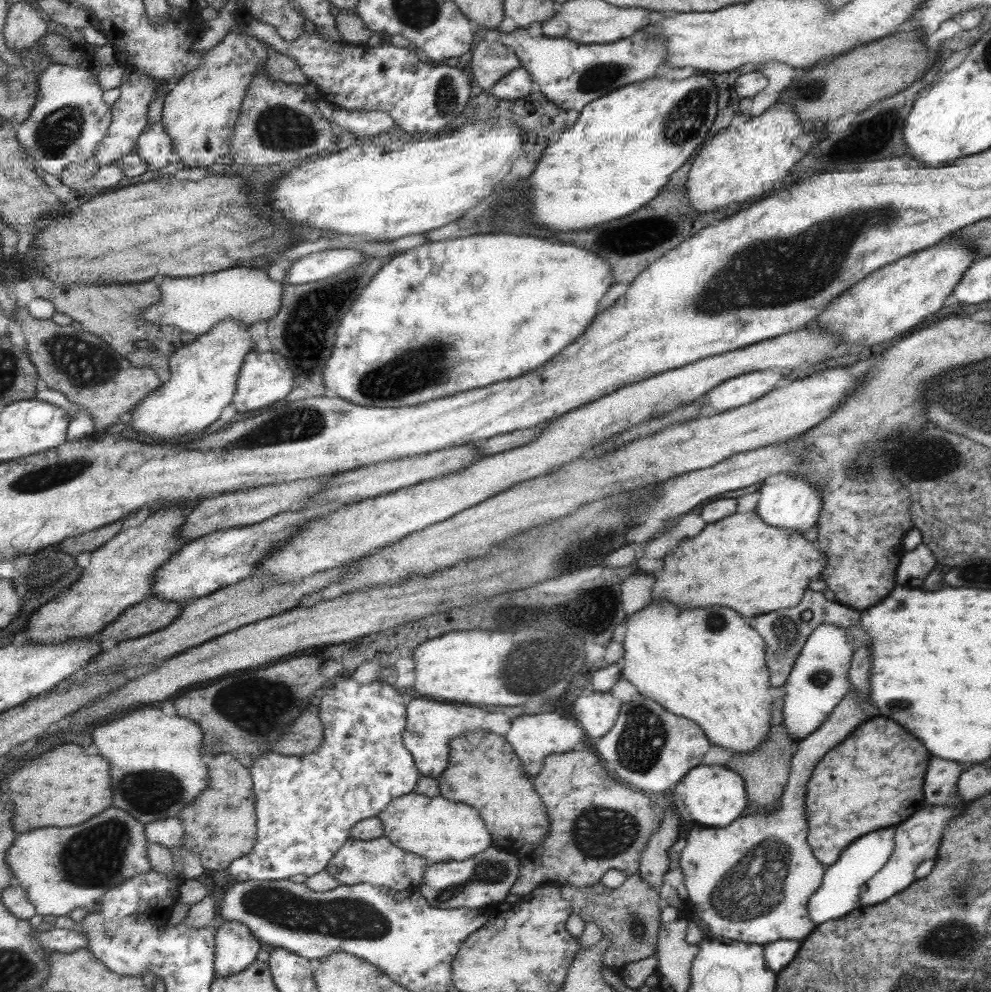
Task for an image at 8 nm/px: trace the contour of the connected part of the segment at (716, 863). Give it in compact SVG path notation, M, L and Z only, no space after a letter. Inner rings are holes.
M851 691L839 701L829 717L823 721L814 733L805 736L796 744L791 757L790 776L784 793L779 797L779 809L765 812L759 816L747 815L738 818L725 828L693 828L686 839L686 845L679 854L679 870L683 872L683 884L686 888L685 915L689 918L695 912L707 924L711 936L744 942L747 944L765 944L780 940L802 941L815 928L807 910L809 897L821 886L826 866L814 857L810 845L806 842L807 823L803 818L803 792L805 782L809 780L811 768L817 760L829 752L835 744L845 740L859 725L867 721L866 712L858 703L858 694Z

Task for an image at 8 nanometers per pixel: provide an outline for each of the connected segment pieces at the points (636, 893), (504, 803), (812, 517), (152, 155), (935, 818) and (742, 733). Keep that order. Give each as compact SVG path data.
M637 874L627 877L623 884L615 889L600 884L576 887L569 894L563 892L563 898L571 898L568 902L573 908L572 912L579 915L585 923L598 926L602 934L610 940L610 946L602 956L605 967L612 970L615 966L621 967L655 954L663 902L655 890L643 883Z
M472 730L447 743L449 746L450 762L447 763L446 770L441 776L437 777L440 796L455 803L462 803L473 807L483 818L487 830L490 831L494 839L495 846L511 848L511 842L519 846L529 844L537 845L542 842L547 834L547 814L545 806L539 798L538 791L534 789L531 778L523 770L522 762L519 762L515 751L506 742L504 737L491 734L485 730Z
M781 472L763 479L753 511L769 526L796 530L799 534L804 534L816 524L821 508L820 490L816 486L808 484L806 480L802 480L796 475Z
M160 120L146 123L133 151L138 152L138 155L148 164L149 169L158 169L177 161L172 138L167 134Z
M930 806L927 810L919 809L901 824L896 826L894 832L893 853L886 860L883 869L875 873L865 883L865 891L860 893L859 900L861 906L871 906L893 897L900 890L907 889L914 881L914 871L922 864L922 861L935 859L938 847L942 842L942 830L944 826L954 820L963 812L961 806L955 808L939 808Z
M663 602L657 606L640 609L626 617L626 630L622 640L625 653L622 656L622 678L634 683L639 694L659 703L671 714L691 719L702 727L711 745L747 755L761 747L767 738L771 718L771 696L769 696L769 672L763 658L761 635L741 620L741 616L723 606L711 606L705 610L679 612L671 604Z

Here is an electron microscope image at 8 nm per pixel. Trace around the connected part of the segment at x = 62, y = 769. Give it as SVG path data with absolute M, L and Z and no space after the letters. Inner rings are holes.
M77 744L57 746L41 758L27 762L25 768L11 774L3 782L3 792L15 794L17 816L15 828L19 832L31 832L47 826L77 826L113 806L113 780L111 762L103 756L91 756ZM25 798L25 802L23 802ZM39 822L39 824L33 824Z

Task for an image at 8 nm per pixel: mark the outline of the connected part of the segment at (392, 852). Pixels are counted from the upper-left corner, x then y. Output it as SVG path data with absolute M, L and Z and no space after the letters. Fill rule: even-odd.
M385 836L374 839L350 838L341 846L337 853L330 858L325 872L335 878L341 885L356 885L367 883L373 886L383 886L393 891L416 888L422 881L426 866L429 864L421 855L404 851L391 843Z

